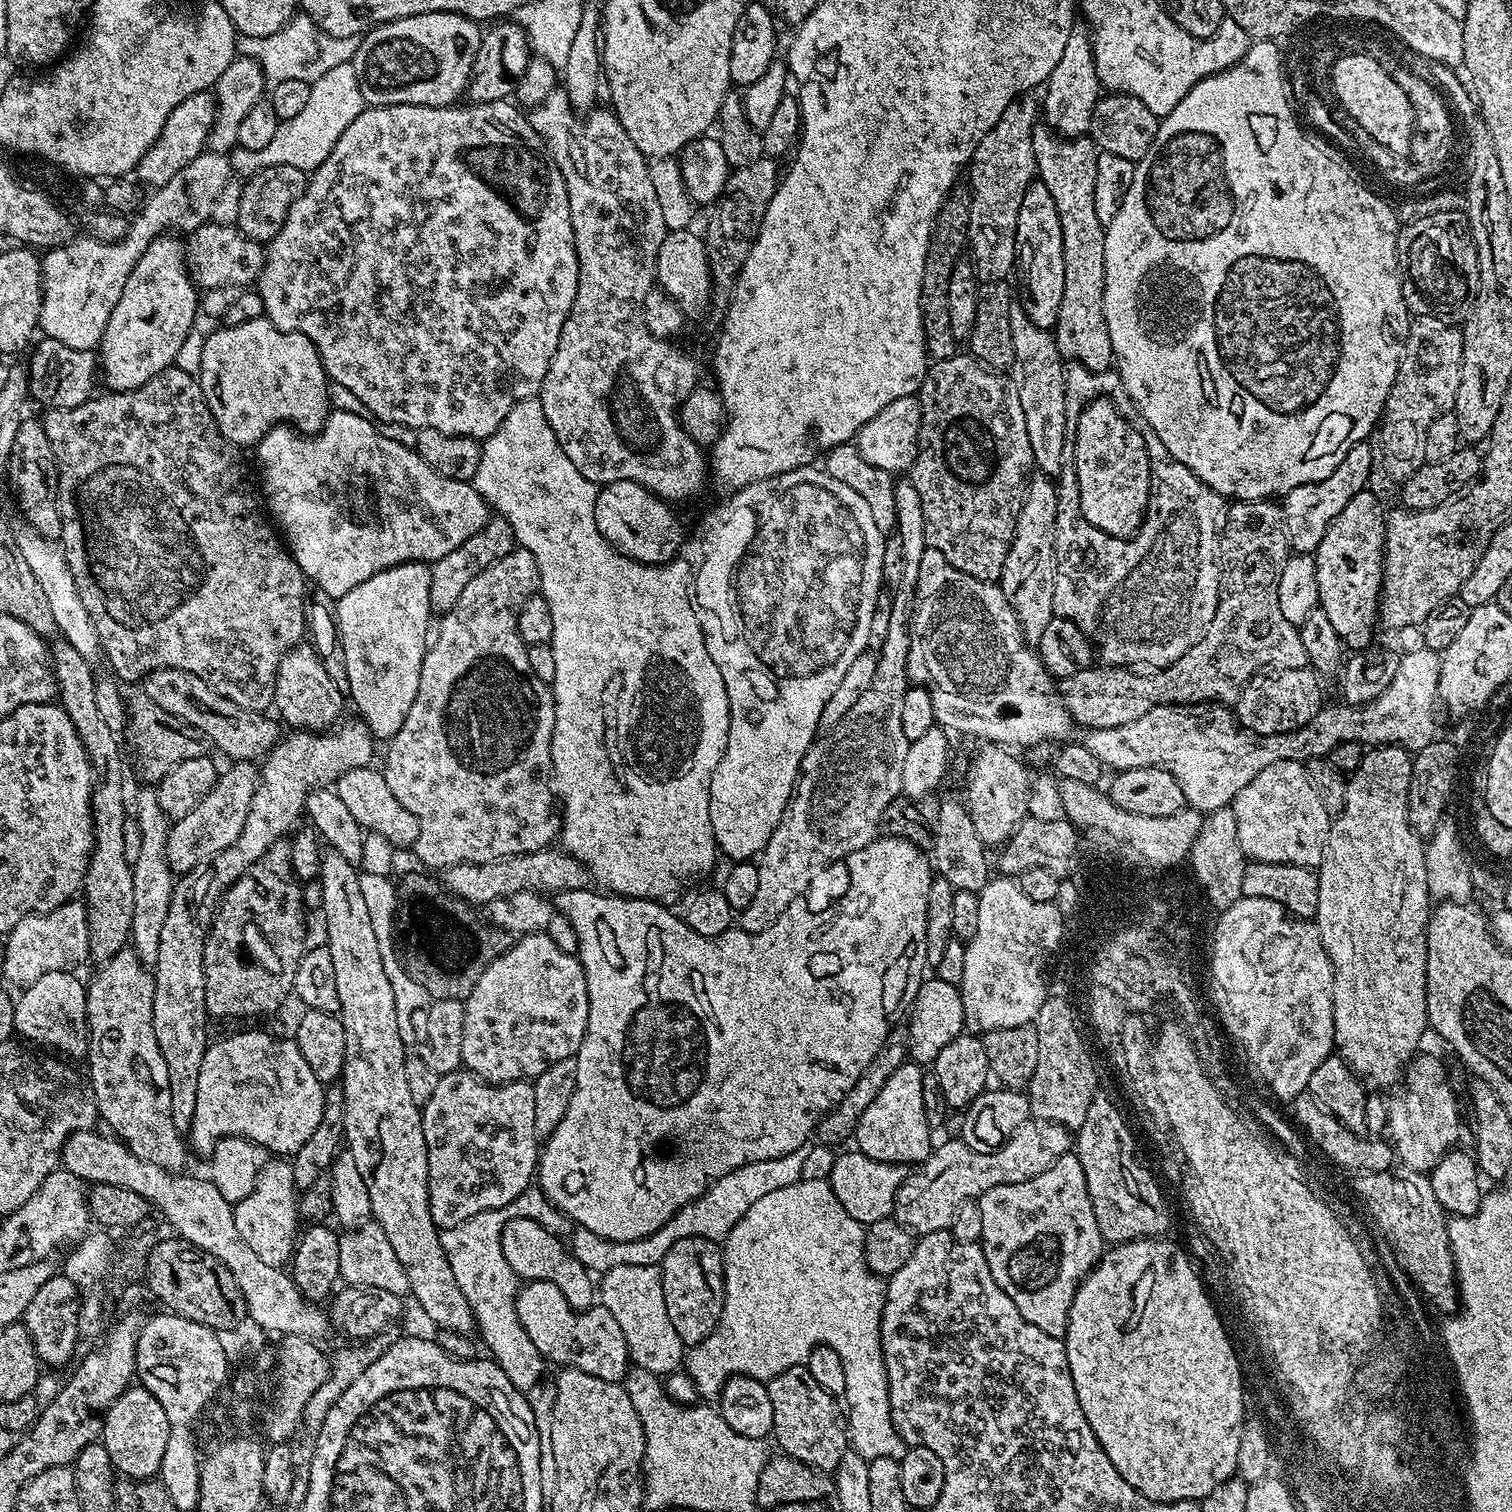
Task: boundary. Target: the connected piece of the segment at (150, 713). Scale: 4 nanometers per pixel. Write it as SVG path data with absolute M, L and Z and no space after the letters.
M143 690L137 691L137 696L127 697L126 709L128 744L132 747L133 758L136 759L136 772L144 779L145 785L155 785L170 770L174 770L174 766L190 758L205 755L206 740L200 731L169 711L162 710Z

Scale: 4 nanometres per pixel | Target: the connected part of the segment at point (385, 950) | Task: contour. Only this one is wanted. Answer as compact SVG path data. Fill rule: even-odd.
M366 871L360 872L358 886L362 889L362 899L366 901L366 907L370 910L370 922L374 926L374 938L378 938L378 951L382 953L382 970L386 970L386 979L394 990L394 1011L398 1014L398 1034L402 1034L402 1042L405 1046L412 1046L418 1040L417 1017L423 1013L430 1003L425 986L420 985L410 978L410 974L404 968L398 944L392 941L394 933L394 917L397 915L397 885L391 879L382 874L370 874Z

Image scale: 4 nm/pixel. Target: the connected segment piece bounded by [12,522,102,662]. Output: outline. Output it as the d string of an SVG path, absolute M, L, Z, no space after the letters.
M23 522L13 523L12 533L22 558L26 558L26 566L30 566L30 571L34 573L38 586L42 586L42 591L46 593L50 614L54 614L56 632L66 642L70 642L70 646L74 646L74 650L78 650L78 654L82 654L84 660L95 661L95 656L99 657L102 652L98 630L78 594L78 586L74 586L74 574L70 574L70 566L68 559L64 557L63 547L38 534L30 525Z

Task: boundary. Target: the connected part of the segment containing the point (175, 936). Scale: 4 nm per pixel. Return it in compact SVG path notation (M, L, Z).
M359 718L346 720L323 732L289 731L267 753L263 761L265 764L259 765L246 824L242 826L238 838L226 850L198 862L198 866L183 873L173 883L170 910L166 910L166 923L162 926L158 958L154 965L156 985L152 1013L154 1038L158 1038L158 1050L162 1050L162 1058L166 1058L166 1074L170 1074L170 1114L174 1118L174 1126L182 1134L192 1127L194 1105L198 1102L198 1070L202 1070L204 1055L210 1043L204 944L208 940L208 930L212 927L212 917L228 887L256 861L261 860L273 844L293 831L292 823L299 816L305 815L308 795L314 788L335 785L336 780L346 771L369 767L373 763L372 732Z

